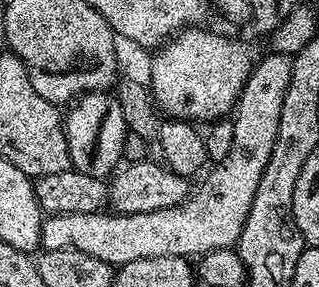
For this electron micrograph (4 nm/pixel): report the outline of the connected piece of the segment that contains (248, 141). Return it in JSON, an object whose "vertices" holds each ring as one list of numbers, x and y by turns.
{"vertices":[[267,52,264,58,262,55,256,61,233,111,235,127,229,156,206,171,207,179,200,184,196,194,194,191,181,204,153,212,53,214,44,217,42,249,85,252,97,256,97,260,105,260,112,268,118,268,130,261,163,256,191,260,214,250,234,247,241,236,241,228,245,228,249,220,249,208,253,208,253,196,257,196,257,184,261,184,265,164,269,164,269,156,273,156,273,144,277,144,277,124,281,124,281,104,285,104,289,76,293,76,293,57,290,54]]}

